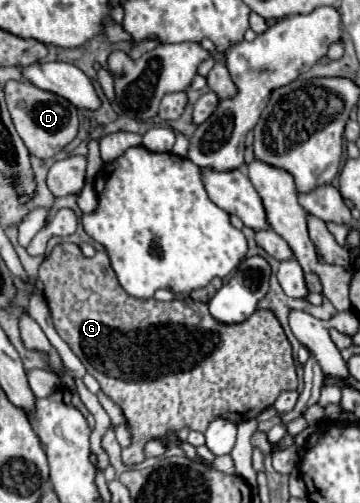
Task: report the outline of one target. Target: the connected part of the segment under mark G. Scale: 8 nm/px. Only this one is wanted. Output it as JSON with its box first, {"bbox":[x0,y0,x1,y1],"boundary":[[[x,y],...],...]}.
{"bbox":[39,244,297,466],"boundary":[[[77,244],[55,246],[39,266],[39,280],[45,286],[43,294],[49,304],[55,330],[85,364],[87,372],[101,384],[101,390],[121,406],[127,418],[133,434],[133,444],[123,448],[123,462],[127,466],[145,460],[143,444],[147,440],[163,440],[165,432],[179,432],[185,426],[203,432],[217,414],[239,414],[225,416],[237,424],[239,420],[251,420],[265,408],[273,406],[281,392],[297,388],[293,348],[271,310],[255,310],[239,324],[221,324],[209,314],[205,302],[195,302],[189,296],[171,302],[133,298],[121,288],[105,252],[97,252],[93,258],[87,258]]]}

